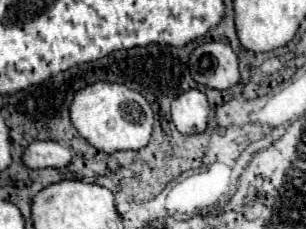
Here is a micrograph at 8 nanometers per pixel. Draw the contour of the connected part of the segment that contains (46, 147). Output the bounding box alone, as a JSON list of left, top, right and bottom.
[22,141,72,169]

